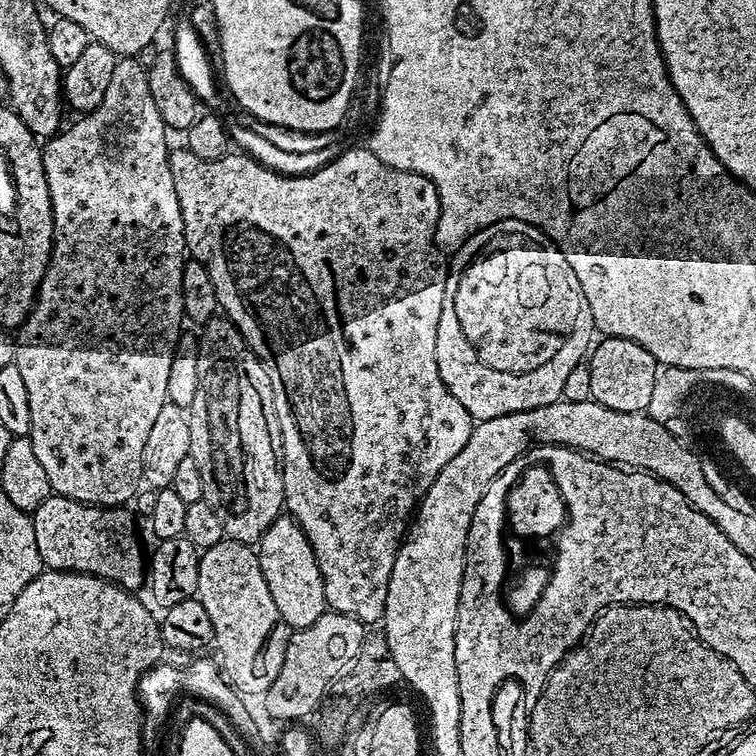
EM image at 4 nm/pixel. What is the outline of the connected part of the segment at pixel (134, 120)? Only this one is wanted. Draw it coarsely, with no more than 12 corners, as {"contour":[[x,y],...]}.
{"contour":[[148,70],[43,145],[15,333],[53,493],[141,490],[186,320]]}

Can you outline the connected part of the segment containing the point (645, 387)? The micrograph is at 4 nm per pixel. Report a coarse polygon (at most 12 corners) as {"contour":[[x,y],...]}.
{"contour":[[601,339],[586,363],[591,399],[646,412],[657,363],[638,342]]}

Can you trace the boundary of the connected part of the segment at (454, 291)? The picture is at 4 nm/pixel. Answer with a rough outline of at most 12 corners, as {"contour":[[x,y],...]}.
{"contour":[[556,243],[451,253],[438,374],[473,421],[561,400],[593,347]]}

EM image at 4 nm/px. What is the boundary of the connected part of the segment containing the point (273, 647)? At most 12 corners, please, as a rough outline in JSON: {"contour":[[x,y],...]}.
{"contour":[[203,549],[195,599],[227,682],[263,697],[290,629],[257,549]]}

